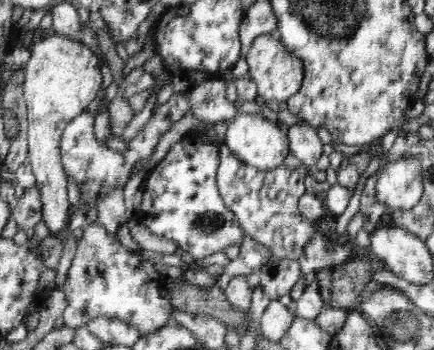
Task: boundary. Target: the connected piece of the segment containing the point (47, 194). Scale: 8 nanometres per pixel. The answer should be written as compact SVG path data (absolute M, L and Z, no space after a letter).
M51 35L30 45L31 56L24 65L24 100L27 106L28 164L40 190L41 215L50 235L65 242L70 232L72 205L68 202L67 174L61 163L60 142L66 125L87 110L101 90L102 74L96 54L77 39Z

